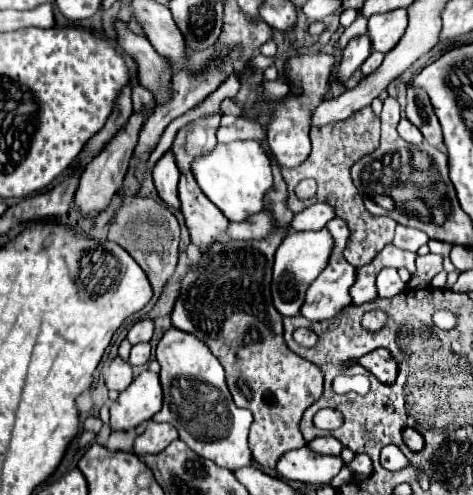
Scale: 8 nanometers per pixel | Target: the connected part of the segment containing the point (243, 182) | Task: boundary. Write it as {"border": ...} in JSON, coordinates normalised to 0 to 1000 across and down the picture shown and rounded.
{"border":[[[499,283],[461,291],[444,311],[406,327],[406,347],[427,388],[465,420],[486,448],[516,448],[520,440],[562,424],[558,396],[575,384],[575,335],[558,299],[541,283]]]}

